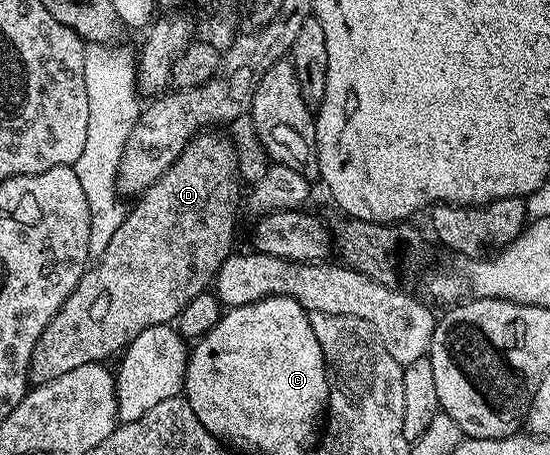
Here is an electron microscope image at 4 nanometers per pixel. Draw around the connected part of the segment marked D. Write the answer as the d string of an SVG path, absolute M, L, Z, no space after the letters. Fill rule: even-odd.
M203 131L195 135L172 167L129 206L126 218L116 235L112 235L104 255L87 268L52 323L44 327L30 360L31 386L48 383L48 379L60 379L60 375L68 375L68 371L76 371L76 367L117 358L140 331L171 324L193 297L211 288L215 273L235 248L234 224L238 221L238 204L244 201L244 189L242 193L238 176L238 148L225 132L218 132L222 131Z

